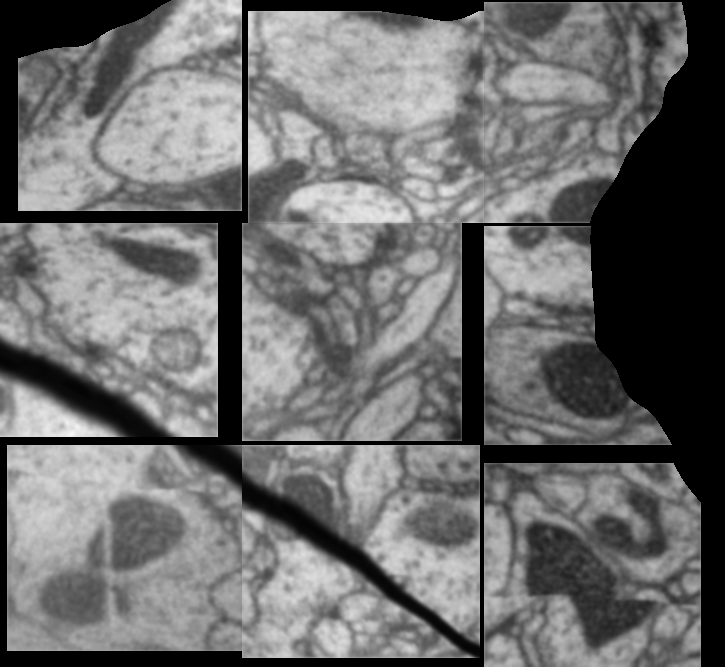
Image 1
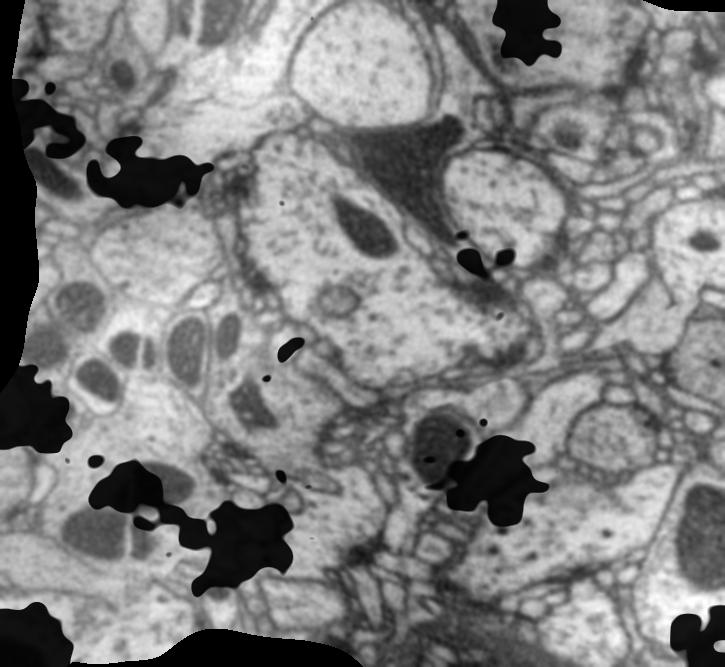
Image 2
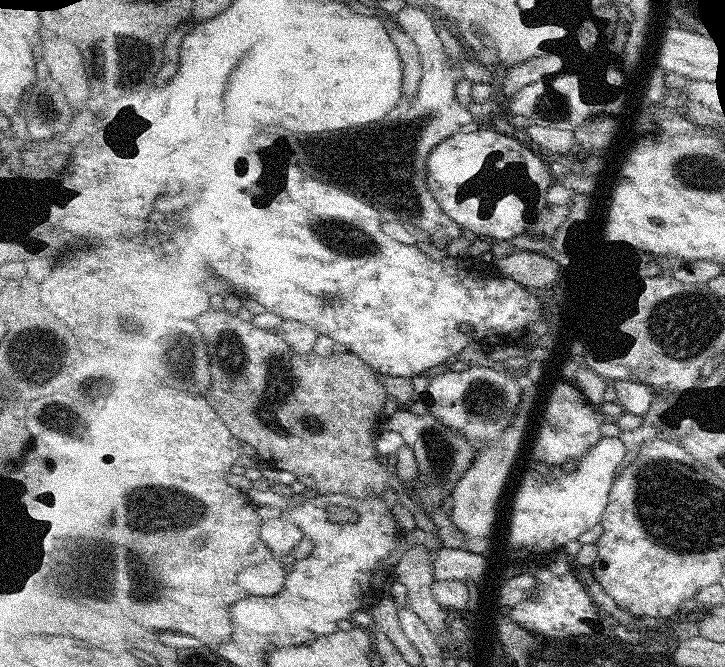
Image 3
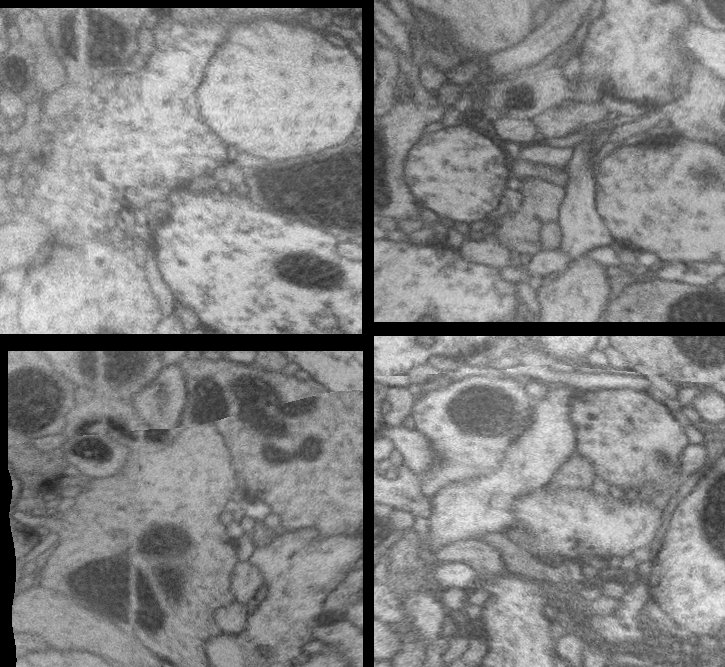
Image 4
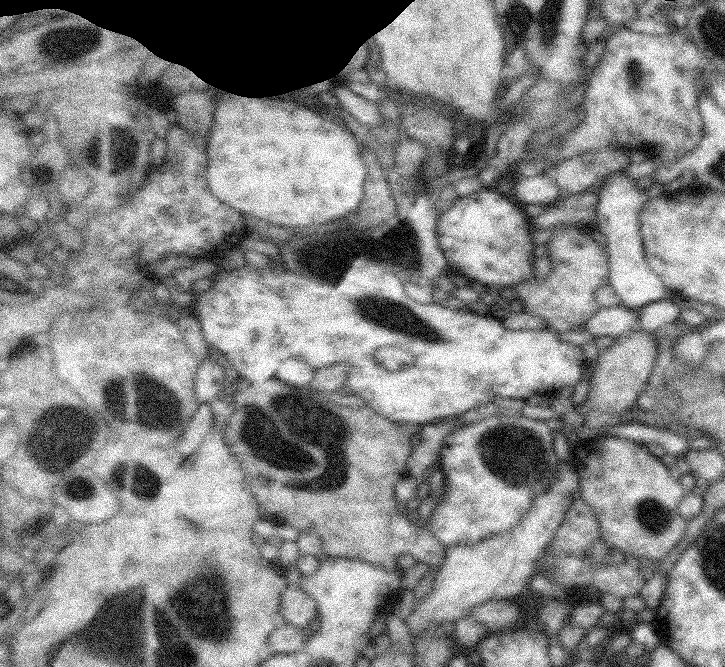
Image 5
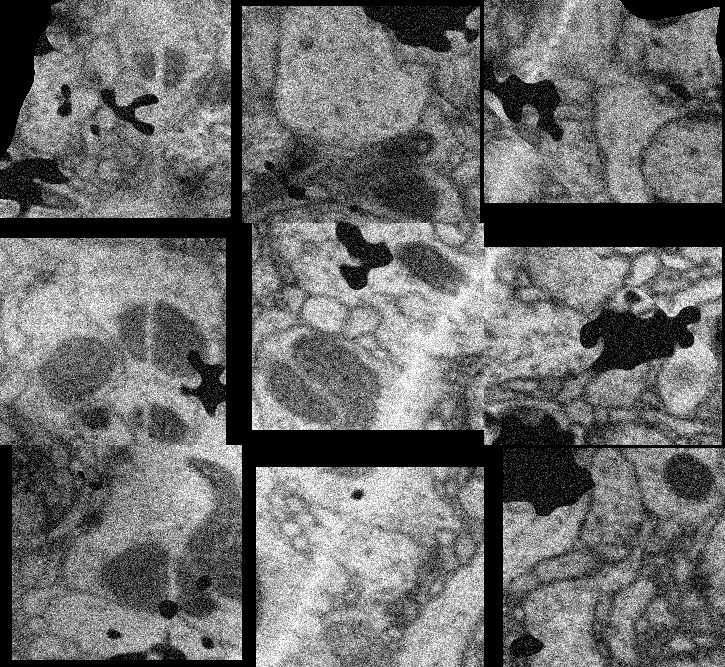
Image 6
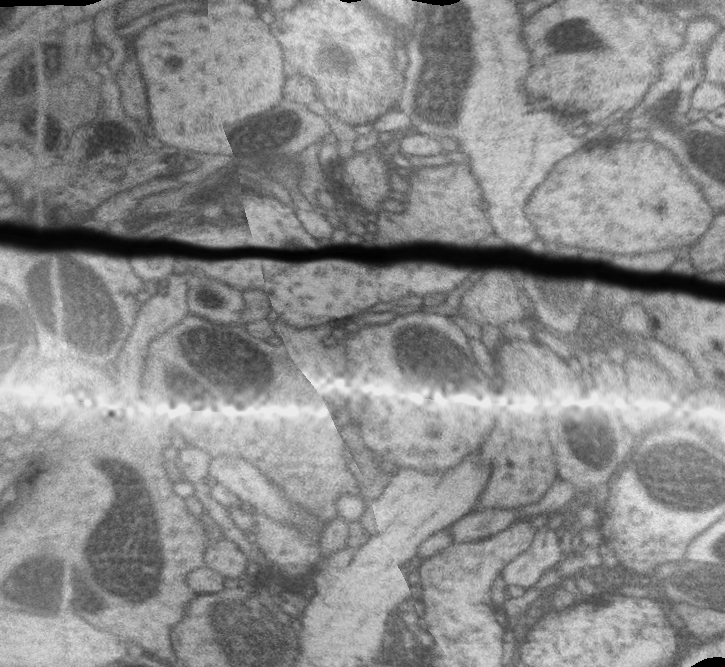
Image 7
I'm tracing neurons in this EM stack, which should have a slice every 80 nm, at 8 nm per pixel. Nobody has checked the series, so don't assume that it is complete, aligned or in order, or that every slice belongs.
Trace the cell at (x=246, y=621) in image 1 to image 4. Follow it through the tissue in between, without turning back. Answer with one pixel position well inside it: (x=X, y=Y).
(x=236, y=618)

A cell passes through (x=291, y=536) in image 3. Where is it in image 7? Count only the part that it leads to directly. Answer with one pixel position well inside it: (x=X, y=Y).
(x=222, y=556)

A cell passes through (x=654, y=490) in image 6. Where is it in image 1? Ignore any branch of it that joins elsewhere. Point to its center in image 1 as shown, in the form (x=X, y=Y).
(x=452, y=449)

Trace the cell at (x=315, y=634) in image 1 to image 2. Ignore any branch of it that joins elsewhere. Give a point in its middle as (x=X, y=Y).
(x=368, y=591)

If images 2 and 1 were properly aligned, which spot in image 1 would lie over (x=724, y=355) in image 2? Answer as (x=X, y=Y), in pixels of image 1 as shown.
(x=539, y=365)

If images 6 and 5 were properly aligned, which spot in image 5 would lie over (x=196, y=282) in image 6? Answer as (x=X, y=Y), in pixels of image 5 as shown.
(x=168, y=345)

